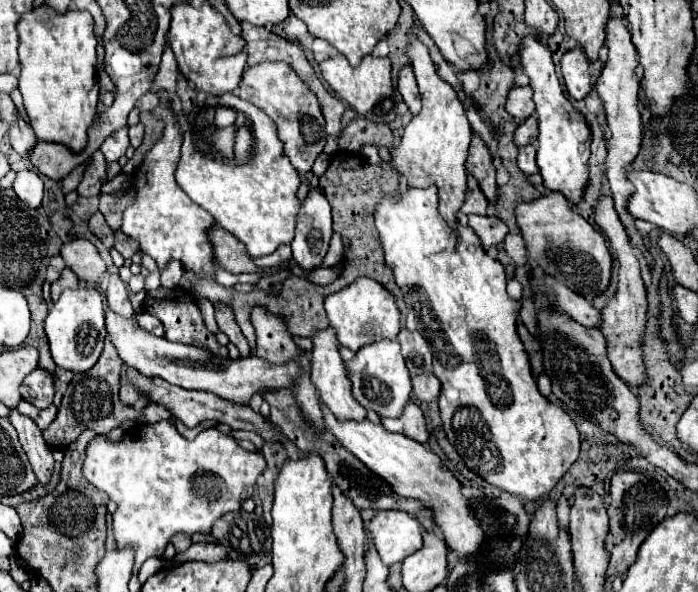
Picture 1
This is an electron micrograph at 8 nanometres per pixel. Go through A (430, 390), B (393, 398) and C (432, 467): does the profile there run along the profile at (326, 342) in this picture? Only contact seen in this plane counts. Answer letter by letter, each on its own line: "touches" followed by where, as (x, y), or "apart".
A: apart
B: touches (351, 388)
C: touches (335, 415)

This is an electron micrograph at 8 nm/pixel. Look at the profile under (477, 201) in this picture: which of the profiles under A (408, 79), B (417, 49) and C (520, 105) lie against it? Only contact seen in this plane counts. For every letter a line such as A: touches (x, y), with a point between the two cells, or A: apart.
A: apart
B: touches (463, 195)
C: apart

